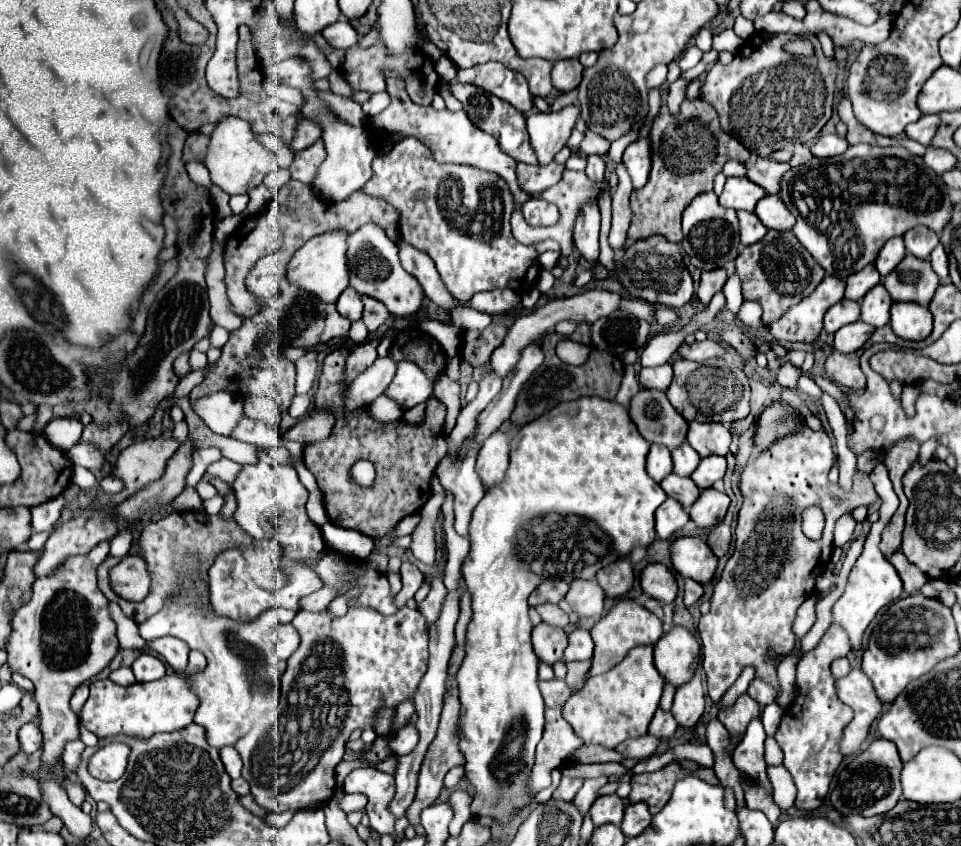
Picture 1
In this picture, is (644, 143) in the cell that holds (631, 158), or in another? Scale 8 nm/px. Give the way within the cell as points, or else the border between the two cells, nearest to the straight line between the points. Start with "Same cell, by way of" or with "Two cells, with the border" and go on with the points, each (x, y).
Same cell, by way of (637, 150)

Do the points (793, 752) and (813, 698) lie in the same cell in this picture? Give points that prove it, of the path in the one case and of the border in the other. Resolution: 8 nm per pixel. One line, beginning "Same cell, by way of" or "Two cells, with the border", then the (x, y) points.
Same cell, by way of (814, 723)

